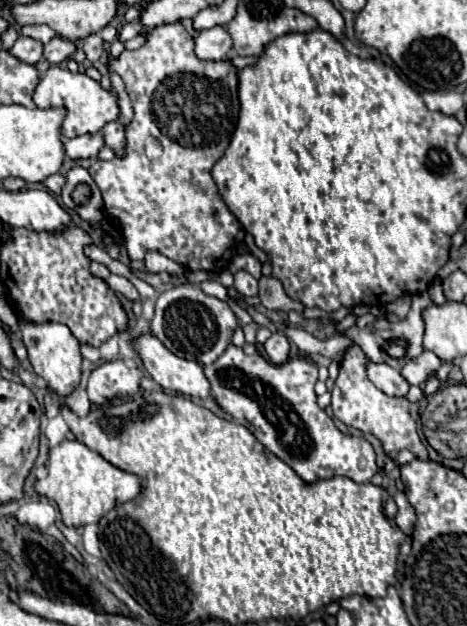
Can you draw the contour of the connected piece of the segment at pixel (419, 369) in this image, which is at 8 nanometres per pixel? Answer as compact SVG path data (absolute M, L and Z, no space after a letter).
M424 351L420 357L408 361L404 367L402 367L402 375L404 379L410 383L410 385L424 385L428 381L430 375L434 375L438 369L440 369L442 361L430 353L430 351Z

